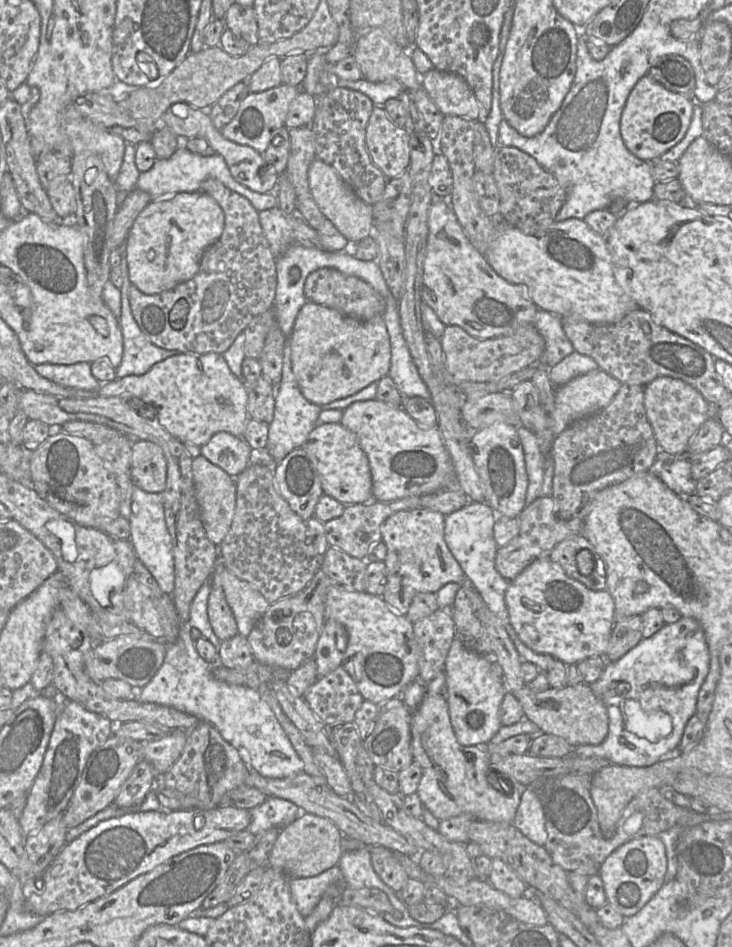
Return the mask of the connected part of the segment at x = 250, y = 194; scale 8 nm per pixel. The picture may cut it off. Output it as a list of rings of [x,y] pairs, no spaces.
[[[183,144],[176,149],[170,158],[156,159],[151,169],[146,172],[141,172],[136,187],[148,193],[152,201],[156,201],[163,200],[172,194],[178,194],[180,192],[198,192],[200,191],[201,183],[208,178],[217,179],[228,189],[245,197],[258,212],[278,207],[278,200],[274,191],[261,194],[236,182],[224,158],[219,154],[200,156],[190,152]]]

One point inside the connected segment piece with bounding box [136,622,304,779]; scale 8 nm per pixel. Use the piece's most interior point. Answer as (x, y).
(184, 681)

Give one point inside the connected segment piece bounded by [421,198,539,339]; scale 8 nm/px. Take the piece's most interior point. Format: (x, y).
(459, 285)

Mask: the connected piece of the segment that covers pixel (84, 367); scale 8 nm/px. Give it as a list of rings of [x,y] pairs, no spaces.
[[[79,362],[71,365],[43,363],[34,365],[34,369],[40,376],[65,387],[93,391],[97,390],[101,385],[93,376],[91,363],[88,362]]]

